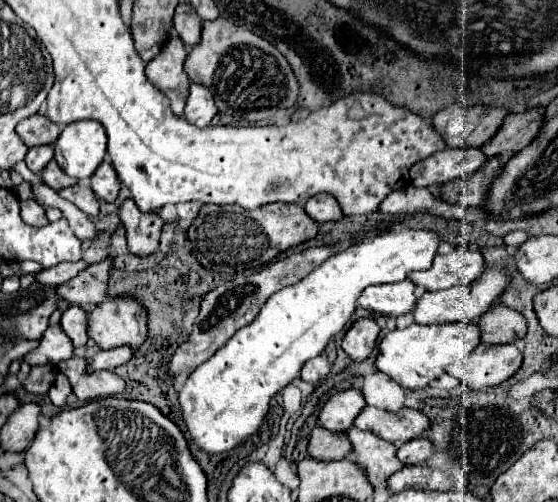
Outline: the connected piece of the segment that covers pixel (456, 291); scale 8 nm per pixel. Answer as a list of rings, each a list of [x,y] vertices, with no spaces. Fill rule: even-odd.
[[[485,270],[473,284],[469,286],[453,286],[449,290],[439,290],[439,292],[425,292],[413,310],[415,324],[447,324],[447,322],[473,322],[479,318],[489,306],[493,306],[501,292],[505,290],[505,284],[509,278],[505,276],[503,270]]]

